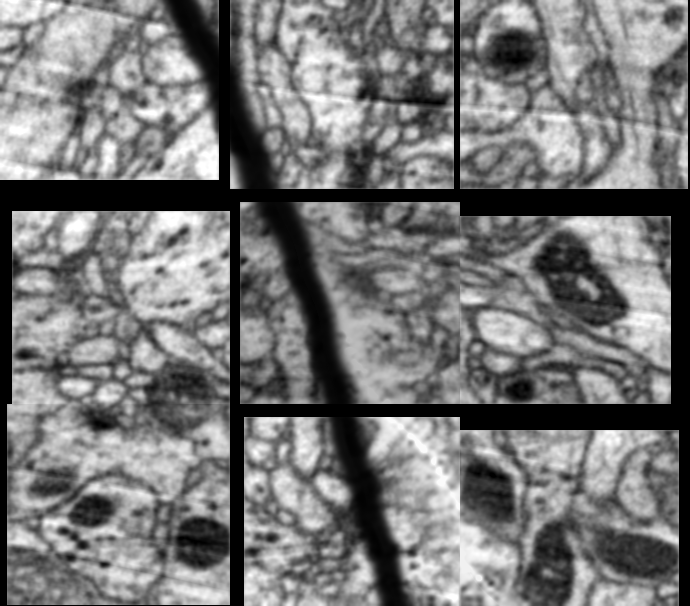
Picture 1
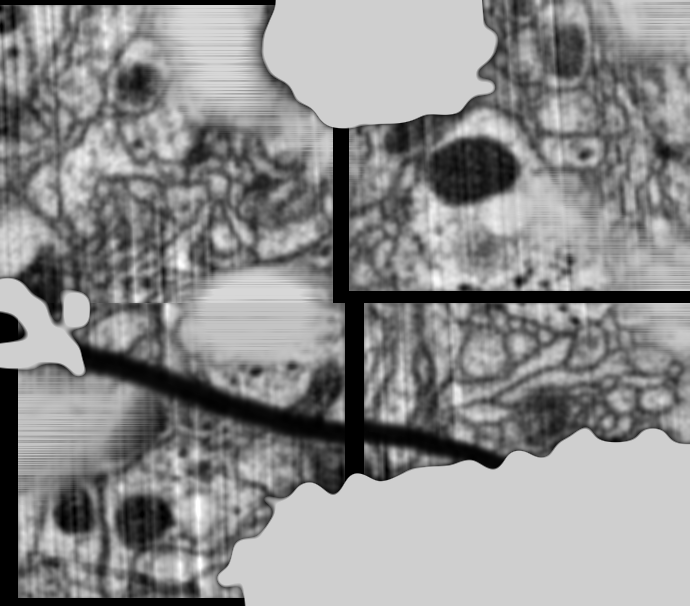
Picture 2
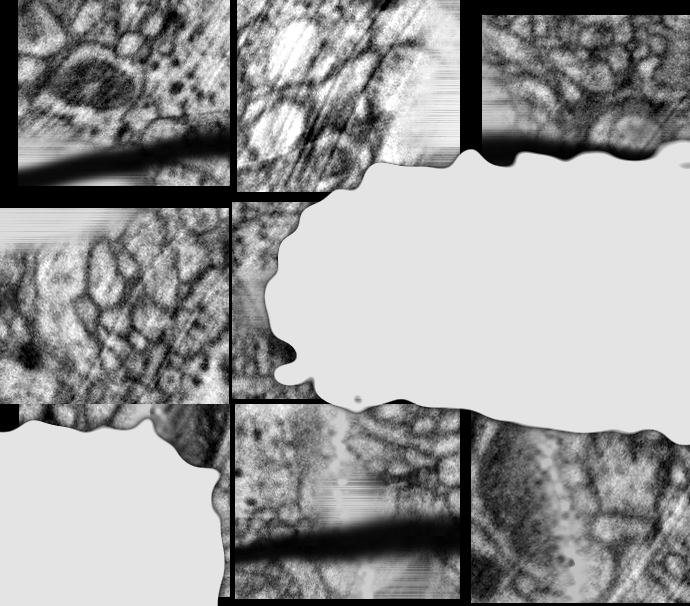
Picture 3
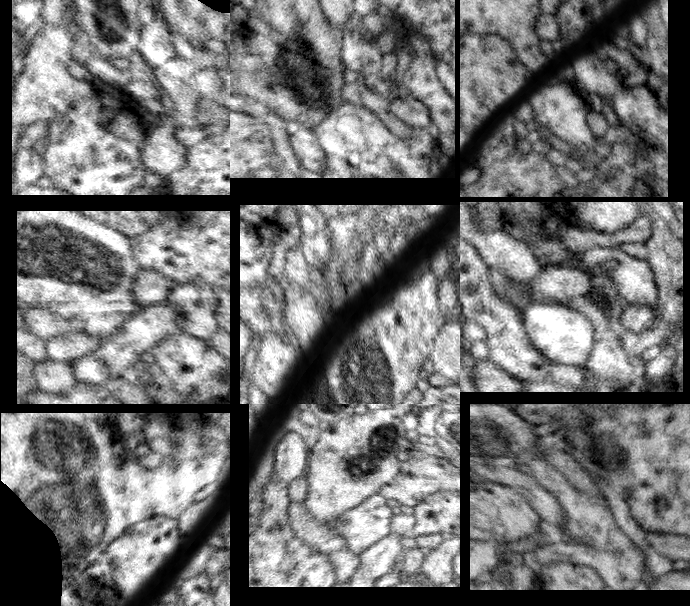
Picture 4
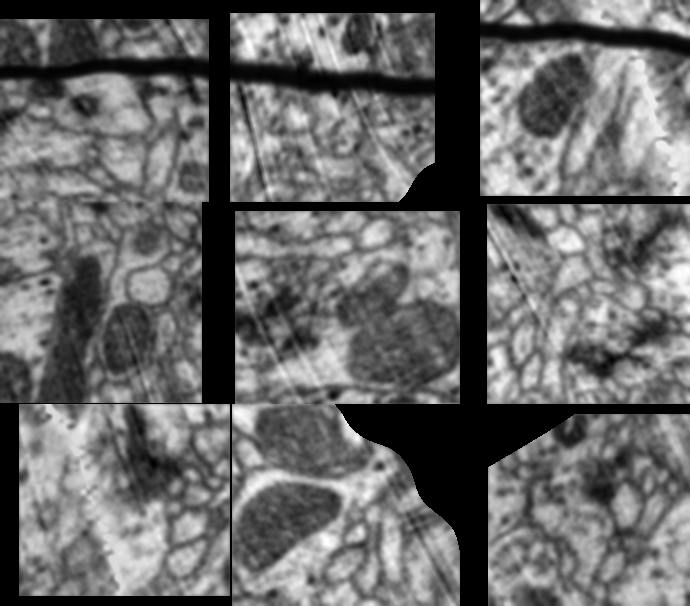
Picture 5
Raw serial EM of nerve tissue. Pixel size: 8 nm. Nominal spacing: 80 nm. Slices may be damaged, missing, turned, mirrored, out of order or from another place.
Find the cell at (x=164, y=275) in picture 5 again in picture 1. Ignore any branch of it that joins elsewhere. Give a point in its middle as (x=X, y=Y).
(x=247, y=338)

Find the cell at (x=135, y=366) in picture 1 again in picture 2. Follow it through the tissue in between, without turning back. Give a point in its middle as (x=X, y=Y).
(x=588, y=347)

